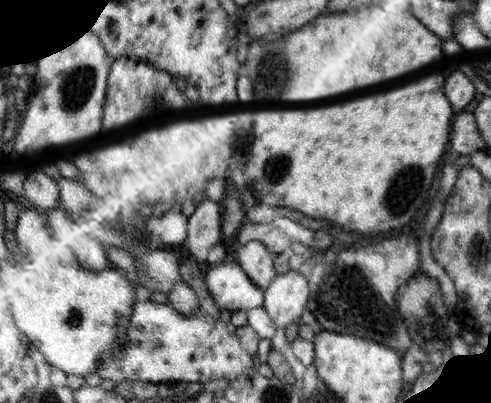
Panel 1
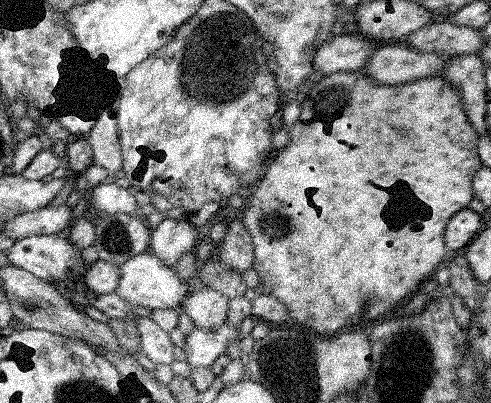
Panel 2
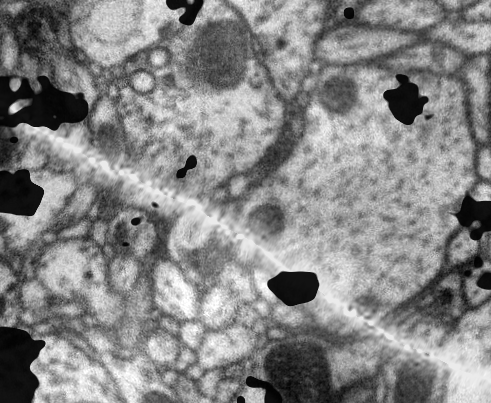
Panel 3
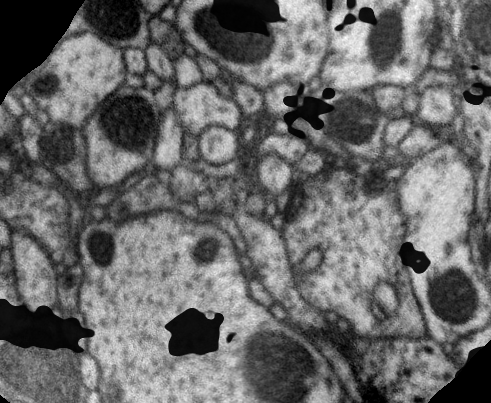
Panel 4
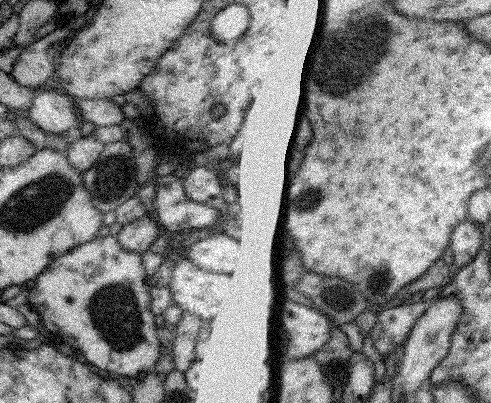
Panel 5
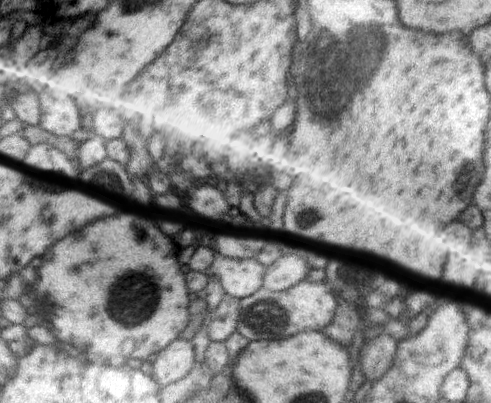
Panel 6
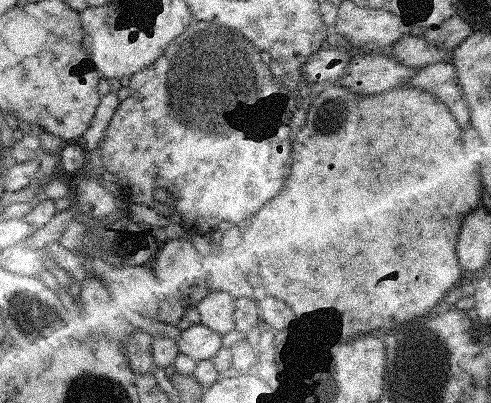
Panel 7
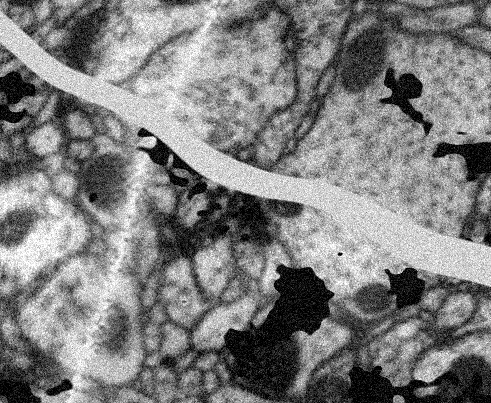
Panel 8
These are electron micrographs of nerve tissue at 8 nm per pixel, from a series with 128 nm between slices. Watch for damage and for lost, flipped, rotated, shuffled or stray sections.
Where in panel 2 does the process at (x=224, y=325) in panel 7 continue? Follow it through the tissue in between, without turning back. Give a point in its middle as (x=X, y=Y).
(x=209, y=310)

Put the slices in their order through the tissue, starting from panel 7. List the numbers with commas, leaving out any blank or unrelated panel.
7, 2, 3, 1, 8, 4, 5, 6

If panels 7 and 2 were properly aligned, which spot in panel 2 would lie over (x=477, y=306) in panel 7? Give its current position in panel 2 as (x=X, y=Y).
(x=465, y=291)

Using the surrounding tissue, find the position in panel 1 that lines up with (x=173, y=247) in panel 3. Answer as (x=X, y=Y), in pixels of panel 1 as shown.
(x=203, y=258)

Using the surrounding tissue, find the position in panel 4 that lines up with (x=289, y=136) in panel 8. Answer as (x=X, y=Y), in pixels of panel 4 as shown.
(x=254, y=269)

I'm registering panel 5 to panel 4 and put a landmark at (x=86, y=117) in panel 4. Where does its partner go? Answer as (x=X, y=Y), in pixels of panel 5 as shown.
(x=298, y=375)

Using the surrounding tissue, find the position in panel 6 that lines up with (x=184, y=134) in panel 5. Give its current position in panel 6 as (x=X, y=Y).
(x=169, y=158)

